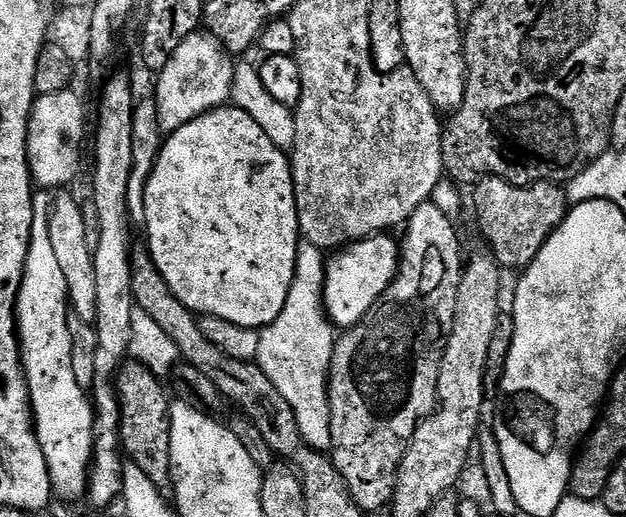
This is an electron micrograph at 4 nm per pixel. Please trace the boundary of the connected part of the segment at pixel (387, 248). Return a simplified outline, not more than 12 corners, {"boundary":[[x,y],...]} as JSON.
{"boundary":[[383,234],[329,257],[324,303],[339,329],[362,323],[398,275]]}

